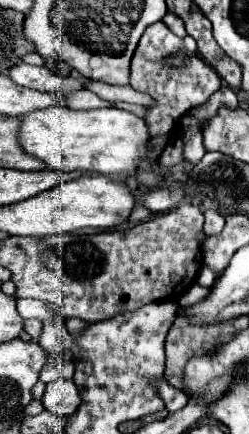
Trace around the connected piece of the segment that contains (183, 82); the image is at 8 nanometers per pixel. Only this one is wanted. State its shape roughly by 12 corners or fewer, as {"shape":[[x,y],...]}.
{"shape":[[163,22],[145,30],[129,86],[155,100],[143,116],[151,138],[169,136],[221,78],[199,56],[163,64],[183,40]]}

